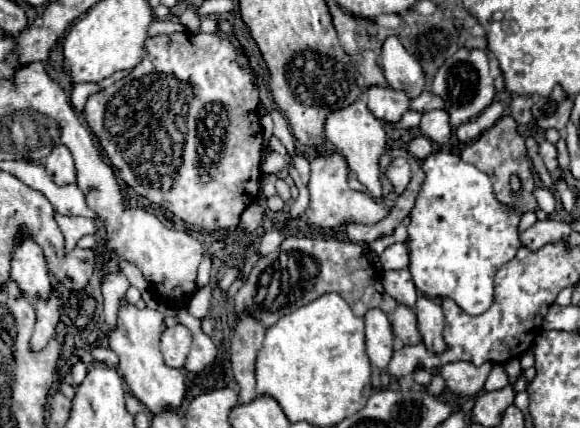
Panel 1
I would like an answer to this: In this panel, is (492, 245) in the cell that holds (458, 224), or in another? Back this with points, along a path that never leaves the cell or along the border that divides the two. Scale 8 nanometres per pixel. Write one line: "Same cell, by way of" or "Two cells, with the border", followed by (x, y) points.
Same cell, by way of (481, 233)

